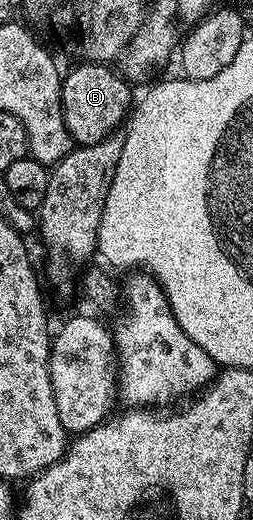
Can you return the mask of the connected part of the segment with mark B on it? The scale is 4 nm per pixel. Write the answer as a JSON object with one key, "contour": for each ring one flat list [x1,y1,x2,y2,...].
{"contour":[[83,61,80,64,80,67,75,67,62,76,61,101,68,133,78,146,84,147,116,134,132,110,133,98,131,99,131,91,127,88,128,80,118,70,105,63]]}

